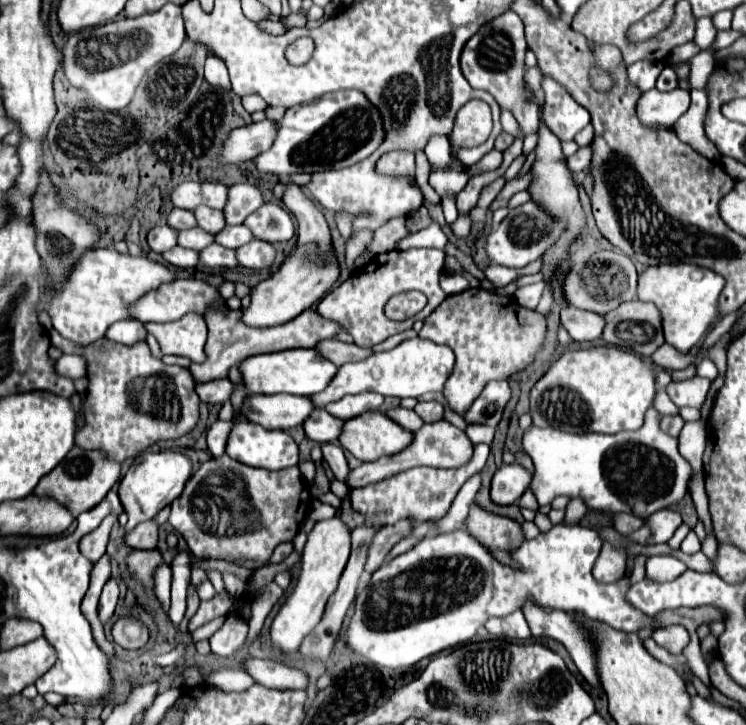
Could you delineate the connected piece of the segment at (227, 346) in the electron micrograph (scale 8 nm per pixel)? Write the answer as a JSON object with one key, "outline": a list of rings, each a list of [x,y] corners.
{"outline":[[[306,309],[296,319],[288,321],[284,325],[268,327],[268,329],[264,329],[264,327],[256,329],[256,327],[248,327],[248,325],[240,323],[238,311],[228,311],[228,313],[208,311],[204,319],[208,325],[208,341],[206,341],[208,359],[206,359],[206,363],[200,363],[200,365],[192,363],[190,365],[190,373],[196,383],[204,383],[204,381],[212,381],[212,379],[226,379],[228,369],[232,365],[240,365],[246,357],[260,355],[260,353],[284,351],[284,349],[296,349],[296,347],[314,347],[318,341],[328,339],[328,337],[336,337],[342,331],[342,327],[336,327],[336,323],[318,315],[316,309]]]}

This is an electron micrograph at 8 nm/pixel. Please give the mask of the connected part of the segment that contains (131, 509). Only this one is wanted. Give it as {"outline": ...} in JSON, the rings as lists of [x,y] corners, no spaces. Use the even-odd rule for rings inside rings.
{"outline":[[[148,451],[148,453],[144,453],[140,457],[140,463],[132,465],[126,471],[126,475],[120,479],[120,487],[118,487],[118,497],[122,501],[124,513],[128,515],[126,531],[134,529],[142,521],[156,517],[162,507],[166,507],[168,503],[178,499],[190,477],[192,477],[192,463],[186,455],[174,453],[174,451],[160,451],[160,453]]]}

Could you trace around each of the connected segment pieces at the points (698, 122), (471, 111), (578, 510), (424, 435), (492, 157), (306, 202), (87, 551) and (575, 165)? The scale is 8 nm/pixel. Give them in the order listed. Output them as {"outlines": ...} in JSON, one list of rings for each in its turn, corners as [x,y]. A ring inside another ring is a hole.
{"outlines":[[[[692,89],[692,103],[688,107],[688,111],[678,119],[678,123],[674,125],[674,131],[678,133],[680,141],[692,145],[700,155],[716,161],[718,157],[722,157],[716,149],[716,145],[706,137],[704,133],[704,117],[706,117],[706,109],[708,109],[708,97],[706,97],[706,89]]],[[[468,101],[456,115],[456,123],[452,129],[450,139],[450,155],[452,155],[452,165],[448,167],[432,167],[430,173],[438,169],[454,169],[462,171],[464,165],[456,159],[456,151],[460,147],[472,147],[483,143],[490,136],[492,127],[492,115],[490,107],[484,101]]],[[[580,499],[570,501],[570,503],[566,505],[566,515],[564,515],[566,525],[576,525],[576,523],[580,523],[580,521],[584,519],[586,511],[588,511],[588,509],[586,509],[586,505],[584,505]]],[[[440,419],[440,421],[434,421],[434,423],[424,423],[424,427],[420,427],[420,431],[414,433],[414,439],[412,443],[408,445],[408,449],[404,451],[398,451],[396,455],[386,455],[384,459],[378,459],[378,461],[372,461],[372,463],[362,463],[360,467],[352,469],[348,479],[346,479],[346,485],[348,487],[364,487],[364,485],[370,485],[370,483],[378,483],[380,479],[388,479],[400,471],[408,471],[412,467],[418,467],[418,465],[428,465],[428,467],[460,467],[460,465],[466,465],[472,457],[472,441],[468,439],[468,435],[454,427],[452,423],[448,423],[446,419]]],[[[492,149],[492,151],[487,153],[478,163],[470,167],[465,167],[465,170],[467,170],[471,177],[473,177],[474,175],[478,175],[480,173],[496,170],[500,167],[502,161],[502,152]]],[[[292,181],[284,183],[282,201],[288,211],[294,213],[298,221],[298,243],[318,243],[322,249],[332,245],[330,229],[326,225],[324,213],[314,205],[314,201],[302,191],[302,187],[294,185]]],[[[116,515],[107,516],[96,531],[90,531],[88,535],[84,535],[84,537],[80,539],[80,551],[82,551],[92,563],[96,563],[96,561],[106,553],[108,535],[110,535],[112,525],[114,525],[117,519],[118,516]]],[[[586,145],[586,147],[580,147],[572,157],[568,157],[568,167],[572,171],[584,171],[588,169],[590,161],[592,161],[592,147]]]]}

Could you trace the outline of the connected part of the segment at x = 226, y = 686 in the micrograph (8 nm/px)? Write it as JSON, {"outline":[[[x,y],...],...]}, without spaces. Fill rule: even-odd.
{"outline":[[[234,669],[214,671],[206,681],[224,691],[244,691],[256,683],[250,675],[244,675],[244,671],[234,671]]]}

